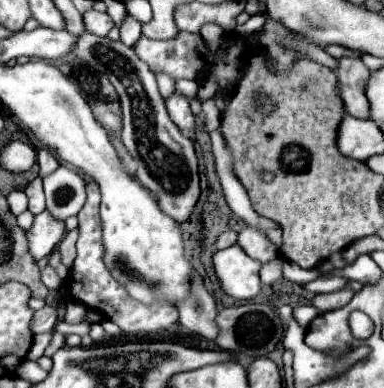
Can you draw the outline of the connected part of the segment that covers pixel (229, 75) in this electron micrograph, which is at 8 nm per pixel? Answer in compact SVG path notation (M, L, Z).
M179 31L177 37L169 39L169 41L153 41L153 39L147 39L147 37L141 37L137 43L135 43L135 53L139 55L141 61L145 61L149 65L149 69L153 73L167 73L171 75L175 81L177 79L191 79L191 81L197 81L199 75L205 75L205 77L215 77L217 79L217 91L215 95L211 97L217 105L219 111L223 111L227 107L227 101L229 101L229 89L231 87L237 87L237 83L241 81L243 77L243 71L245 71L245 57L241 53L241 47L237 43L237 37L229 37L225 39L225 43L217 49L217 51L211 51L207 41L199 35L199 33L187 33L187 31Z

